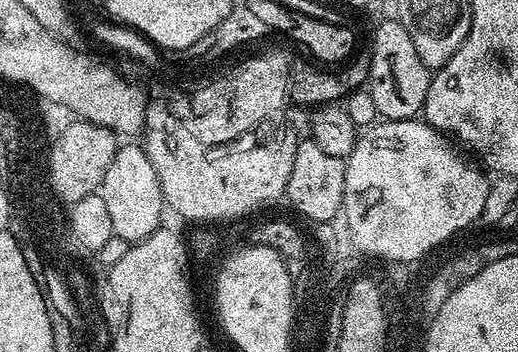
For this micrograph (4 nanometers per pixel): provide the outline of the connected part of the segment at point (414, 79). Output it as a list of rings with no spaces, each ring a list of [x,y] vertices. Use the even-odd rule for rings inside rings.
[[[387,17],[374,24],[375,32],[371,35],[371,64],[365,89],[373,97],[377,105],[377,113],[384,120],[414,120],[425,105],[425,97],[429,93],[429,85],[433,74],[432,68],[421,61],[421,53],[417,53],[417,45],[413,45],[413,37],[409,37],[409,29],[401,25],[398,18]]]

